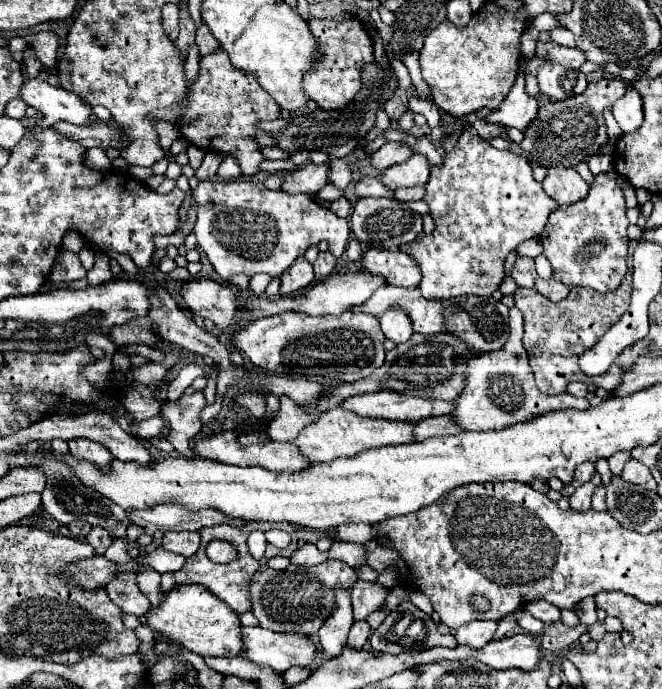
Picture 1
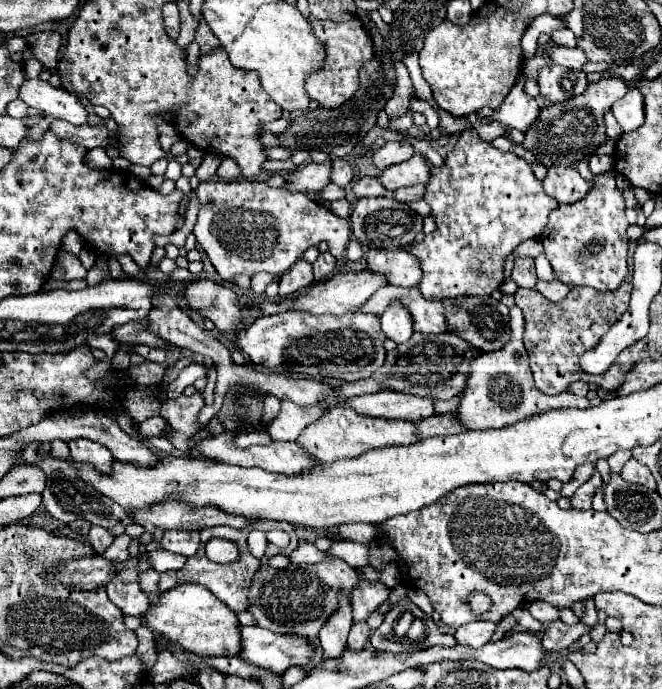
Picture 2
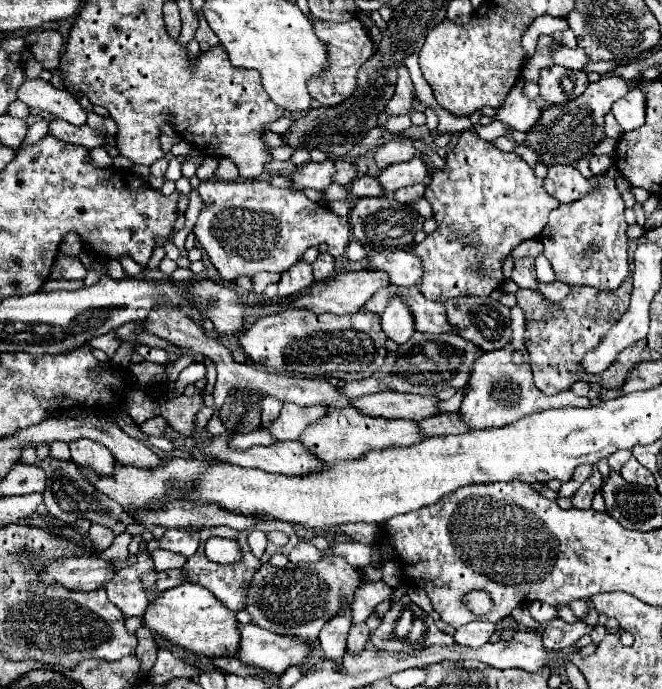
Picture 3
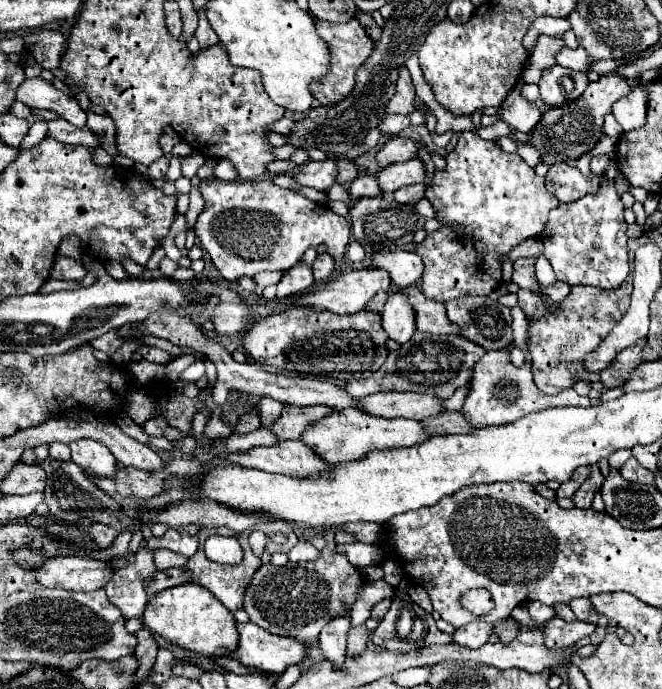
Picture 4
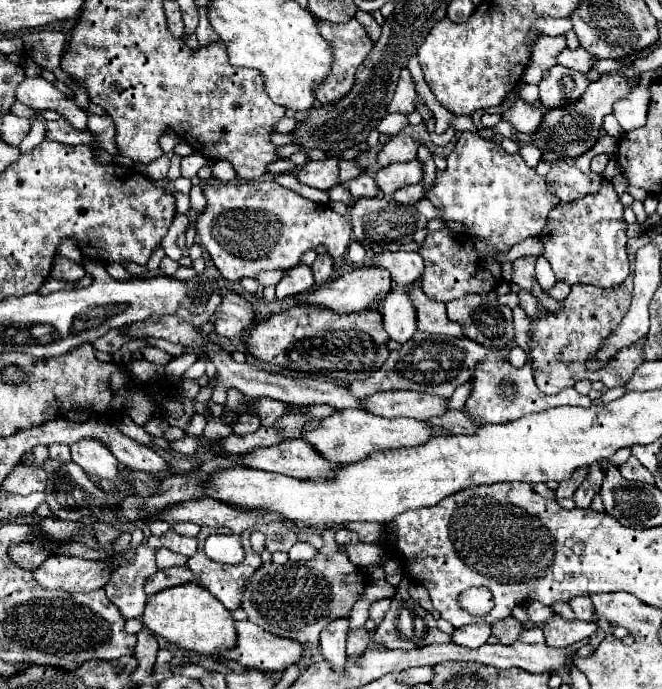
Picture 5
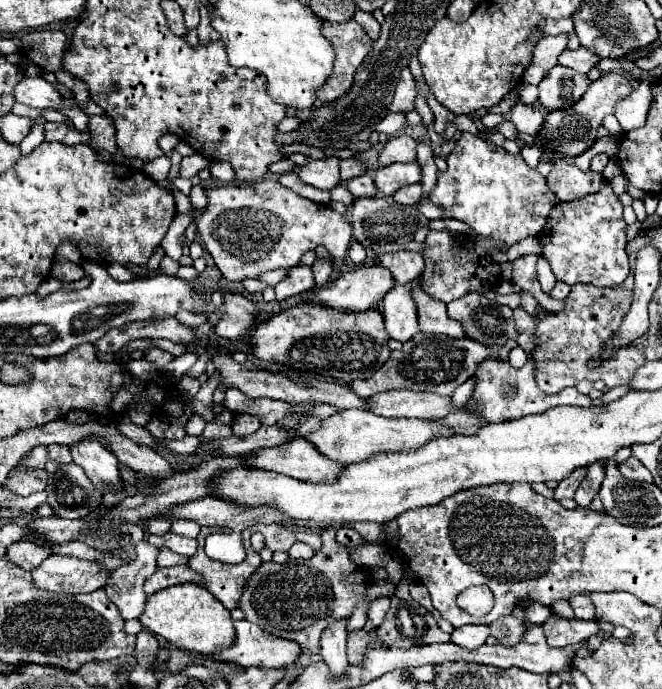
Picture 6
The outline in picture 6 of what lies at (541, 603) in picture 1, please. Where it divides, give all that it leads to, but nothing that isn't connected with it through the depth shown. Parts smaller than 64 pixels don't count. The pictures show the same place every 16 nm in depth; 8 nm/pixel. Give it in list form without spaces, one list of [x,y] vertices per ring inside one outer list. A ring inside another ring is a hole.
[[[534,602],[526,608],[526,616],[528,616],[528,622],[532,622],[532,624],[544,624],[552,616],[552,608],[548,608],[540,602]]]

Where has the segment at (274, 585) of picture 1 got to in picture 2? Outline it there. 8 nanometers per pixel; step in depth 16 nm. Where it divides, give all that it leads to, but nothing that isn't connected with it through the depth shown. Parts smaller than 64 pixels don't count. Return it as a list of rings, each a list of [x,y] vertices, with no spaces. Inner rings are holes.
[[[326,558],[314,566],[288,566],[286,570],[274,570],[262,564],[252,578],[250,586],[250,612],[258,620],[260,628],[268,628],[278,634],[300,634],[316,642],[318,630],[324,620],[336,610],[336,590],[352,592],[358,582],[358,572],[340,558]]]

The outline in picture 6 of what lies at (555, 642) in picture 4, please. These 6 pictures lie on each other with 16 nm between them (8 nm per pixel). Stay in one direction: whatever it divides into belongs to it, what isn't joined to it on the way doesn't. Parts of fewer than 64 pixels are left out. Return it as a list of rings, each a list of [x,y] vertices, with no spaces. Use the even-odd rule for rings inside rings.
[[[550,616],[548,622],[544,624],[544,636],[548,646],[554,648],[564,648],[570,644],[578,644],[586,638],[590,638],[592,634],[596,634],[600,630],[598,622],[594,620],[564,620],[560,616]]]

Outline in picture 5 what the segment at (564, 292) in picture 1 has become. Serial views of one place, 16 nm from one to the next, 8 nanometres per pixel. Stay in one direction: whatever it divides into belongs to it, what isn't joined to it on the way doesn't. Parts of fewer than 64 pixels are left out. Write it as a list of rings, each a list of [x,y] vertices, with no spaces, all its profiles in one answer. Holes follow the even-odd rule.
[[[557,281],[547,294],[557,301],[563,301],[568,296],[568,292],[570,292],[570,286],[564,282]]]

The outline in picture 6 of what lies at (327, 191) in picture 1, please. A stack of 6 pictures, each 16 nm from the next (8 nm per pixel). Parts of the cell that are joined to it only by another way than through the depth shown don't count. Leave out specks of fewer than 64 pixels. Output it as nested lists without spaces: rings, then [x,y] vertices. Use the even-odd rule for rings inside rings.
[[[336,184],[336,186],[330,190],[330,198],[336,200],[336,202],[342,202],[342,204],[346,204],[346,206],[350,206],[350,204],[354,202],[354,196],[346,190],[344,184]]]

